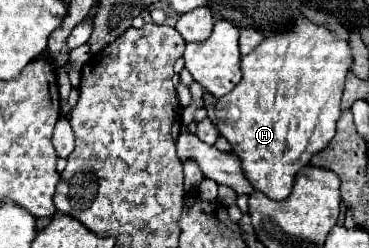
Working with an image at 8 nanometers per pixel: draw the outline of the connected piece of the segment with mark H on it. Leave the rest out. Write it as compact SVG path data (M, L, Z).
M308 18L296 20L290 32L270 36L254 52L242 56L242 80L232 92L218 98L216 126L220 134L232 144L232 152L240 158L242 170L256 190L264 192L272 200L284 200L292 190L296 172L310 162L312 154L320 152L330 142L330 138L334 138L336 122L340 118L344 78L350 66L350 46L336 38L328 28L318 26Z

